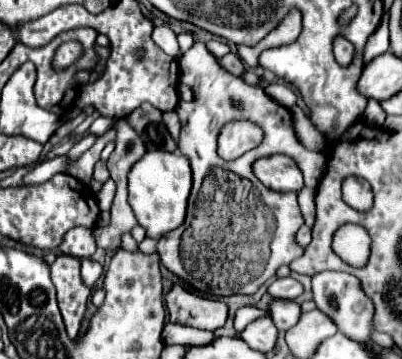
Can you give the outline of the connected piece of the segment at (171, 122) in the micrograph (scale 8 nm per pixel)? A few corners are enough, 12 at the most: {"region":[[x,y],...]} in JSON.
{"region":[[175,111],[163,113],[163,123],[171,137],[177,139],[181,127]]}

